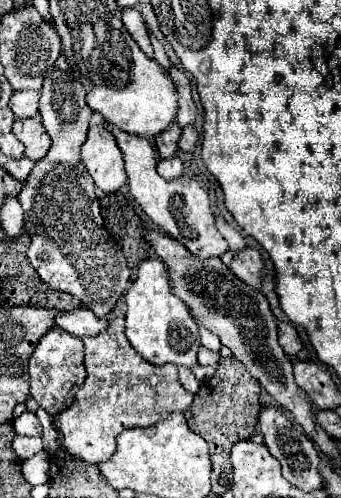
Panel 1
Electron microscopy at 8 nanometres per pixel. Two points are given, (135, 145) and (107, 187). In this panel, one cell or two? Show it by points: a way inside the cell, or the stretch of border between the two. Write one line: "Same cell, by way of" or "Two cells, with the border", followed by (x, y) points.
Two cells, with the border (107, 124), (124, 156), (124, 167), (128, 176), (127, 183)

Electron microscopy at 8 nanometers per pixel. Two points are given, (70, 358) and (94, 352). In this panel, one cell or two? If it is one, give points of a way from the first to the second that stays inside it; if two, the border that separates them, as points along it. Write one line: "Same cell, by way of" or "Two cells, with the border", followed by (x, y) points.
Two cells, with the border (52, 417), (55, 417), (74, 402), (77, 390), (85, 383), (86, 368), (83, 339)

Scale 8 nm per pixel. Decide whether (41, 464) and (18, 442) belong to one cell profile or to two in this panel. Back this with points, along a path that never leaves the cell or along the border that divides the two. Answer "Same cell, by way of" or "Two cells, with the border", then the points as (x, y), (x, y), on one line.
Two cells, with the border (22, 461), (25, 461), (27, 458), (32, 458), (33, 456), (36, 456), (37, 454), (39, 454), (39, 452), (42, 452), (43, 450)

